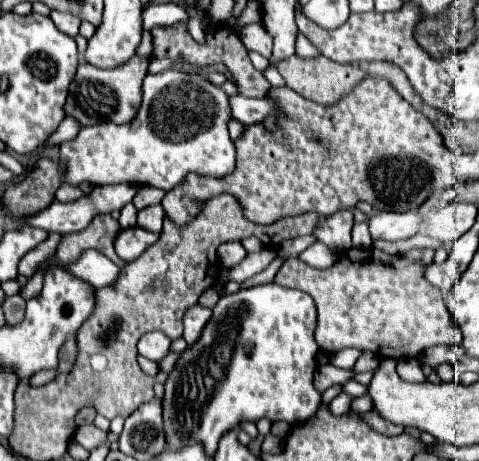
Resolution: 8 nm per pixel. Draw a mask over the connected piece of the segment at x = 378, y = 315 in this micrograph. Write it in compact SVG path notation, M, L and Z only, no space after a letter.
M351 247L329 269L313 269L299 259L287 259L277 271L275 283L301 289L315 299L317 345L329 353L357 347L391 359L419 357L435 345L459 347L463 335L445 307L443 293L427 281L427 265L403 255L393 257L393 263L377 261L373 251Z

